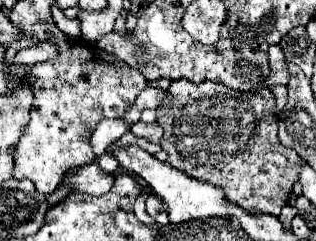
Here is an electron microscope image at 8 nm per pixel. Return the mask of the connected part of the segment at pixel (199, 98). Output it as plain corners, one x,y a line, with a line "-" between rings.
178,79
156,109
156,123
164,129
160,141
168,153
168,165
182,169
188,177
210,181
224,189
226,201
252,211
276,215
286,205
298,179
300,157
278,141
278,113
274,113
272,91
238,93
222,83
200,85

